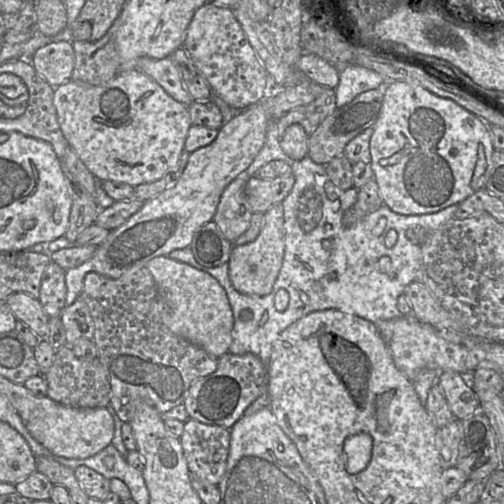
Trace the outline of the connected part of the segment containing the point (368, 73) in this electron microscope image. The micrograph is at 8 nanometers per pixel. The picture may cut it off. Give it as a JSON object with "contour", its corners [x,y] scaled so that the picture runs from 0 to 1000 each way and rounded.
{"contour":[[[708,129],[687,131],[673,139],[673,165],[663,177],[669,214],[694,204],[720,183],[760,177],[770,163],[740,139]]]}

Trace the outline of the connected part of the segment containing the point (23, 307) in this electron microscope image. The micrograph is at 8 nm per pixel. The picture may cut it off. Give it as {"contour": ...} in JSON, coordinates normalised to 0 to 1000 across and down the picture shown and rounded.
{"contour":[[[32,579],[10,593],[34,635],[54,643],[79,671],[93,675],[97,627],[79,597],[52,579]]]}

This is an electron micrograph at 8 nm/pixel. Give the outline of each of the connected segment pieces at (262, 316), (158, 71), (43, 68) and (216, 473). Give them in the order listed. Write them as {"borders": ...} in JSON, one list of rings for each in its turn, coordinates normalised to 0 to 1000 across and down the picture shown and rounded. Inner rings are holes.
{"borders":[[[[540,238],[524,290],[484,341],[484,347],[498,351],[520,329],[558,317],[577,329],[585,349],[579,377],[558,403],[563,421],[565,500],[542,577],[526,587],[472,579],[454,552],[452,524],[425,532],[401,528],[375,490],[349,494],[333,506],[343,516],[417,544],[448,577],[464,625],[460,679],[452,700],[466,704],[500,700],[516,708],[528,724],[542,683],[558,659],[617,619],[667,613],[742,643],[794,629],[788,593],[802,581],[806,567],[825,558],[837,528],[837,476],[829,474],[829,456],[871,454],[903,433],[903,421],[911,411],[911,405],[901,405],[865,423],[796,427],[758,407],[700,448],[687,452],[681,448],[681,431],[706,403],[710,375],[704,371],[687,379],[671,375],[651,357],[643,327],[625,323],[611,310],[597,317],[575,313],[558,294],[556,276],[548,238]],[[613,373],[625,375],[639,393],[641,431],[623,456],[607,462],[593,446],[589,417],[595,391]],[[556,573],[567,575],[573,585],[571,607],[563,617],[548,613],[544,601],[546,581]],[[484,613],[498,619],[496,635],[476,633],[476,617]]],[[[282,113],[272,121],[270,135],[310,161],[349,200],[369,210],[385,200],[363,169],[355,135],[335,113]]],[[[129,81],[103,83],[77,95],[60,117],[73,145],[103,173],[141,161],[147,121],[143,85]]],[[[375,829],[365,837],[357,877],[383,946],[431,962],[450,927],[456,851]]]]}

